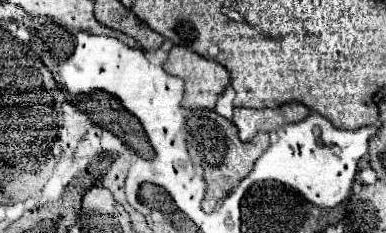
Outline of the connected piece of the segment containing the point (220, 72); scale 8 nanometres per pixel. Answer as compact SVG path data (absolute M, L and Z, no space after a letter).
M173 46L163 68L185 80L183 108L213 110L217 96L229 86L229 72L215 60L201 58L187 46Z

